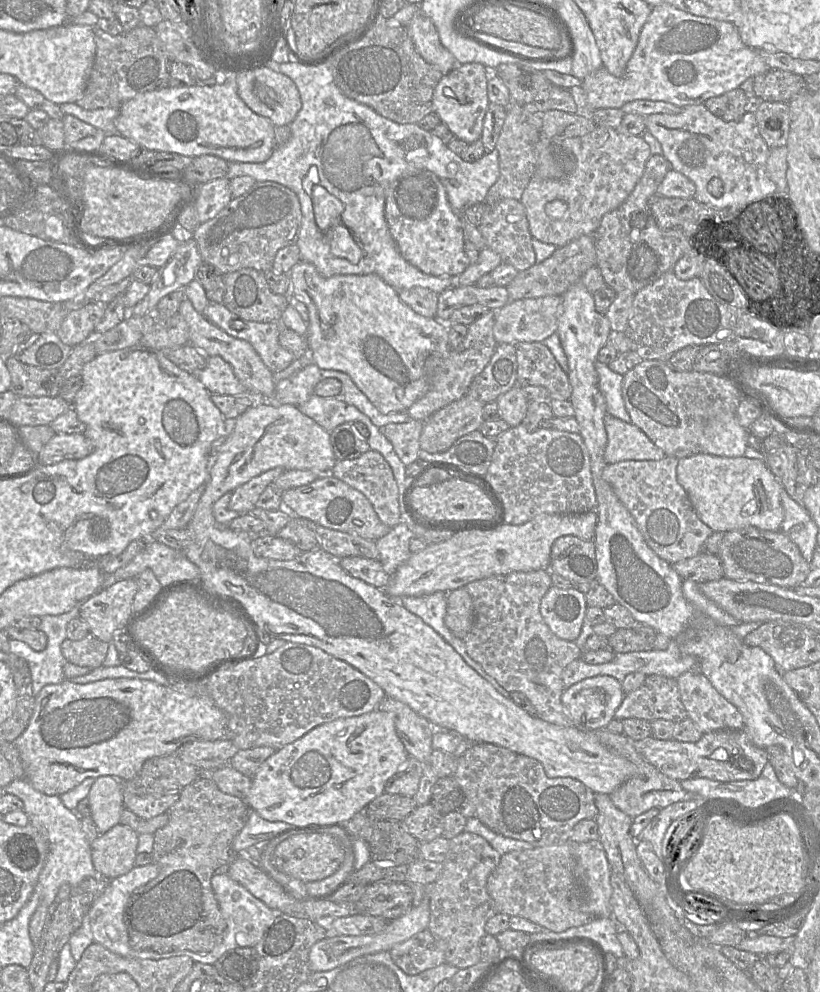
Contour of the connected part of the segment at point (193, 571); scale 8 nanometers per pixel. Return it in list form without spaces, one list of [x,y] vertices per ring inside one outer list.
[[[148,539],[145,549],[113,575],[117,582],[136,579],[147,569],[152,570],[161,585],[184,578],[201,580],[199,568],[181,551],[153,539]]]

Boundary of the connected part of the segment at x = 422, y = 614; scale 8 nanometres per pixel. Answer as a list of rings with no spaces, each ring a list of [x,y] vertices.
[[[437,591],[422,596],[401,596],[402,606],[432,627],[452,646],[469,667],[489,682],[499,694],[509,699],[510,693],[501,687],[493,677],[488,675],[483,668],[468,655],[464,641],[456,637],[445,625],[444,618],[446,615],[448,593],[449,592],[445,591]]]

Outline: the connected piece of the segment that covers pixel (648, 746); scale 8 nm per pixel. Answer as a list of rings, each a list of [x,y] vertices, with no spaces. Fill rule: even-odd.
[[[719,730],[703,734],[696,742],[679,742],[676,740],[659,740],[652,736],[634,741],[634,746],[639,753],[652,764],[663,775],[675,779],[679,782],[694,778],[707,778],[720,782],[732,782],[741,780],[755,780],[757,779],[764,766],[768,763],[768,757],[765,749],[755,746],[747,737],[743,730]],[[717,748],[724,748],[728,755],[728,761],[719,761],[711,758],[712,752]]]

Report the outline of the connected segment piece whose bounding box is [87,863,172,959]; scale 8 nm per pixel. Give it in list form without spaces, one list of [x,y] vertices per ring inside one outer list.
[[[152,863],[146,866],[134,867],[129,873],[109,881],[104,892],[94,901],[87,912],[93,942],[103,945],[113,953],[129,958],[162,959],[170,957],[172,952],[158,953],[132,948],[128,942],[128,934],[124,922],[124,910],[131,894],[138,888],[146,886],[158,875],[159,867]]]

